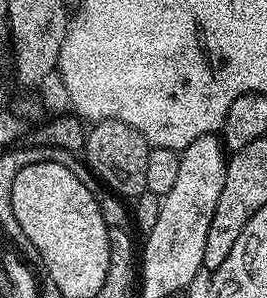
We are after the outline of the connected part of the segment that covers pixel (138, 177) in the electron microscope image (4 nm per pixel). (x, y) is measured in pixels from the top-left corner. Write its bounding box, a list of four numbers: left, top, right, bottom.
[84,120,151,200]

